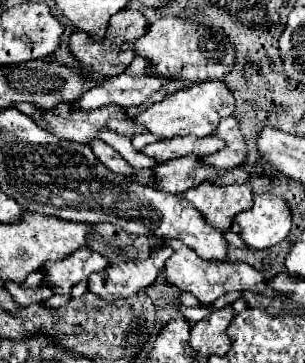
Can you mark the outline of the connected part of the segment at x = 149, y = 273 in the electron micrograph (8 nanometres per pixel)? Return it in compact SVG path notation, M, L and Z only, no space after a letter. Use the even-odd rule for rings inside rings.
M158 246L158 250L154 250L146 260L110 264L106 270L90 276L88 290L104 302L114 302L138 294L156 280L170 254L170 248Z

